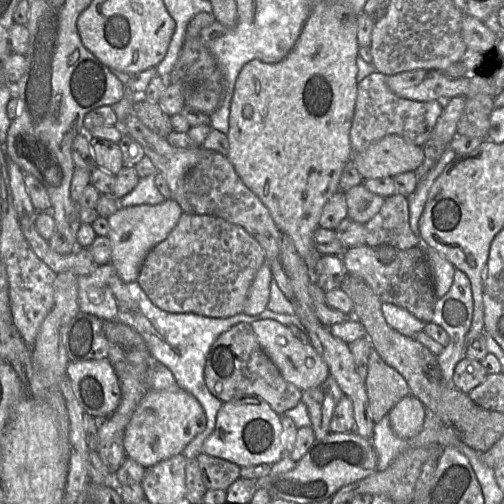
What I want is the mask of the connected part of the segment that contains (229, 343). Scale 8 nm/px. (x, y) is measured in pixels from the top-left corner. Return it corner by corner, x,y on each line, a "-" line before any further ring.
239,323
215,340
206,358
204,379
209,391
222,402
246,396
259,396
279,415
294,408
303,393
283,378
277,366
258,343
251,323

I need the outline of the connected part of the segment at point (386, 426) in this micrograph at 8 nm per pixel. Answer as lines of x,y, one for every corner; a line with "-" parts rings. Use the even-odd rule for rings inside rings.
388,414
375,424
371,442
377,455
378,471
387,469
400,453
411,447
407,439
401,439
393,433

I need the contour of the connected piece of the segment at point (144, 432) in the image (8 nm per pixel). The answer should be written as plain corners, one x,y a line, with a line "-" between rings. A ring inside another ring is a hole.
179,388
172,391
149,389
134,412
124,435
126,456
144,468
182,453
185,447
206,427
206,415
199,401

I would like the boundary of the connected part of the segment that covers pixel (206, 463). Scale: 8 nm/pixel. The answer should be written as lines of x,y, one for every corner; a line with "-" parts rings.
203,452
196,458
202,473
203,483
208,490
227,490
233,482
241,478
241,467
233,462

